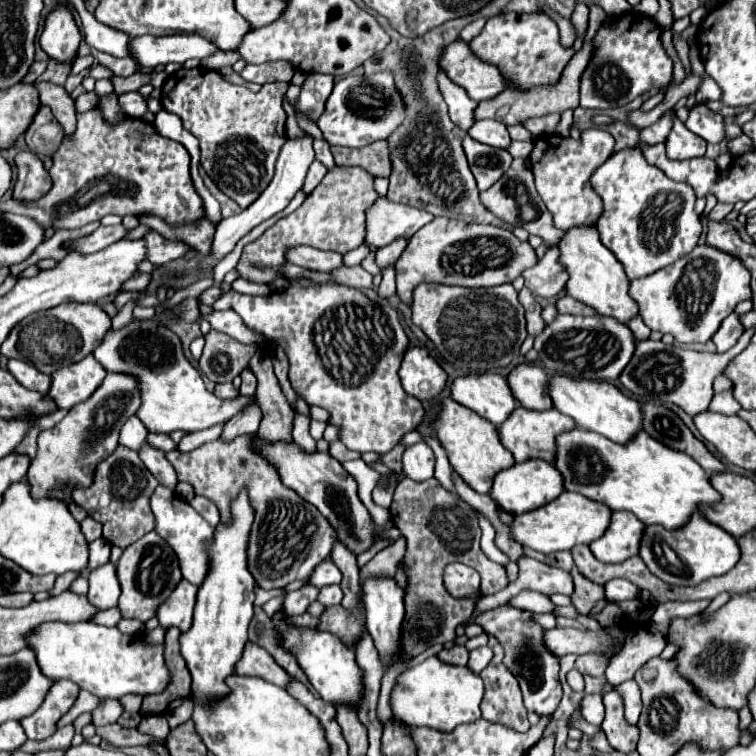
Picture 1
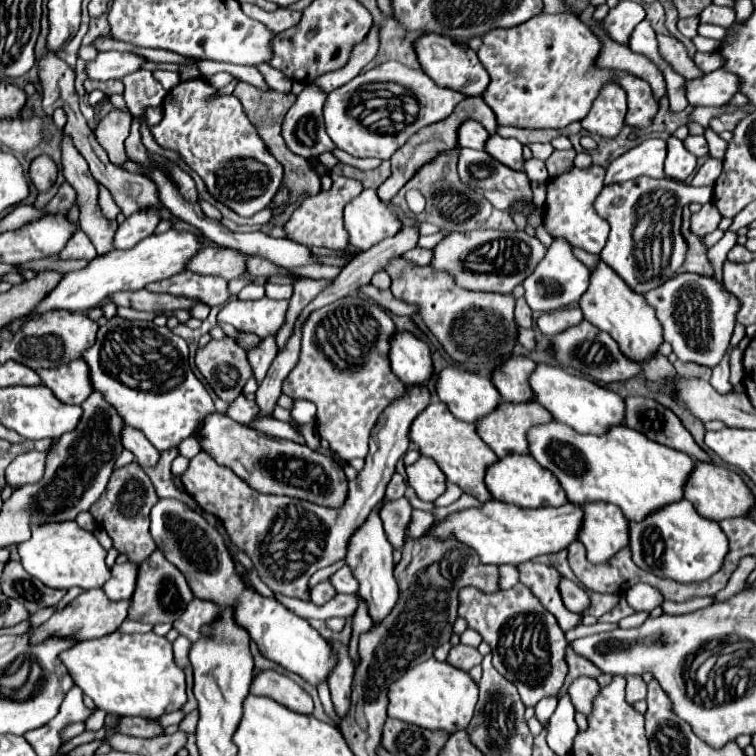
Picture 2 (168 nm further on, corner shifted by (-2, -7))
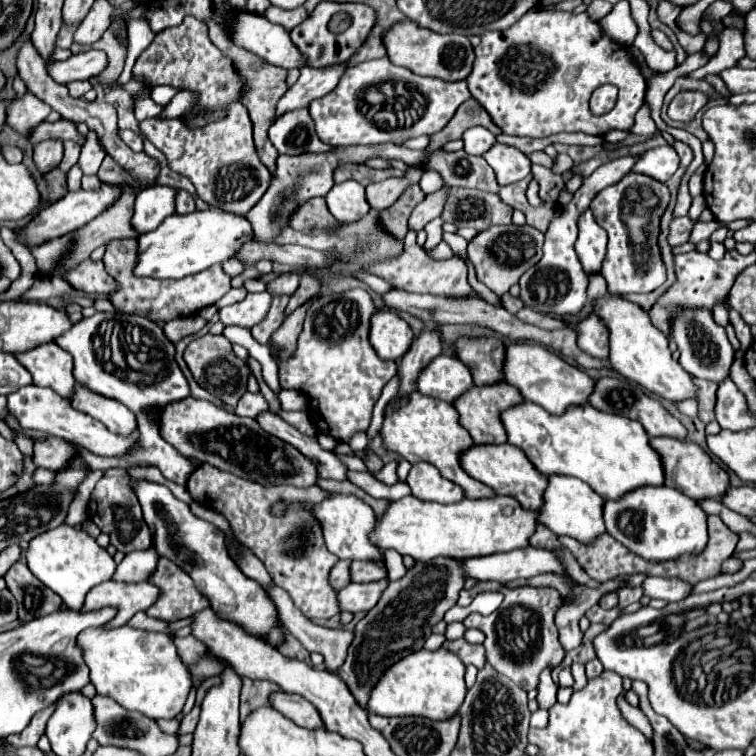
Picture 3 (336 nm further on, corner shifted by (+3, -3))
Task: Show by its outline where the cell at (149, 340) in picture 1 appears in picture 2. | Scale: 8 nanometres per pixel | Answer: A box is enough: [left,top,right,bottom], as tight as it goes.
[81,317,215,453]

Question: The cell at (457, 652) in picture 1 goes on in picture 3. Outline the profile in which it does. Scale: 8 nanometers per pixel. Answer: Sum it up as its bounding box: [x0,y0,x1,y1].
[442,639,486,669]

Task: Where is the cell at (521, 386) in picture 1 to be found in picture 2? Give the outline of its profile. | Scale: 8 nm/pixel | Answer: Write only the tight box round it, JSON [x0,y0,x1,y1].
[491,355,535,403]

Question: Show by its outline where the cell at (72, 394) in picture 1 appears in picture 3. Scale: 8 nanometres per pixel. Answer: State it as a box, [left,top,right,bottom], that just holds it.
[16,343,76,399]

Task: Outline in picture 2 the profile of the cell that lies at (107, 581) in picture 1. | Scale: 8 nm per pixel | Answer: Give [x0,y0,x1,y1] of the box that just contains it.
[103,563,139,601]

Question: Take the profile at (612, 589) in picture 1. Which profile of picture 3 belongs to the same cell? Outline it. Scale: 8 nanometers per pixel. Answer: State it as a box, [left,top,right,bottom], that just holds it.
[642,577,692,603]

